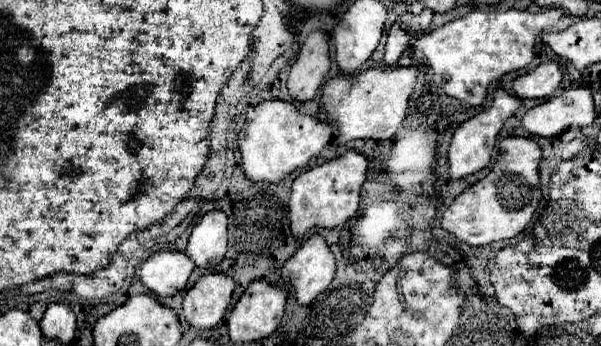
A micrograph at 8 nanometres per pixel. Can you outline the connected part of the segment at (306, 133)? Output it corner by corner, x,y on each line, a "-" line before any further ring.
261,101
251,109
247,131
239,137
245,175
257,183
279,183
285,175
305,167
331,141
333,127
315,115
301,113
287,101

